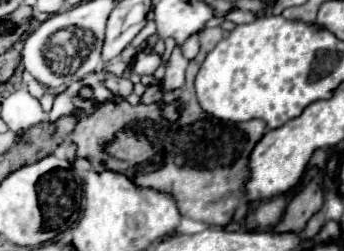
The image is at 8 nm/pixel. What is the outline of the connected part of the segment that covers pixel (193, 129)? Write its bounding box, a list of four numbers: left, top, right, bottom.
[71,27,265,225]

